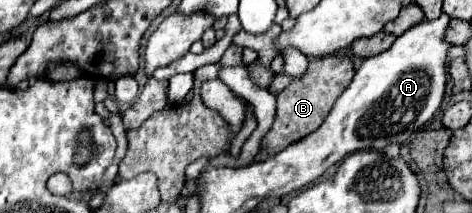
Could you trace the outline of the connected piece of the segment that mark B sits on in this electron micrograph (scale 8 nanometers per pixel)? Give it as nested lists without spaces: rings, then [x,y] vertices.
[[[345,53],[313,59],[309,63],[305,75],[297,77],[287,89],[283,89],[279,93],[277,119],[275,119],[271,131],[263,137],[261,145],[265,145],[269,151],[279,151],[279,149],[285,149],[287,145],[291,145],[293,141],[297,141],[297,139],[313,133],[325,121],[325,117],[333,109],[333,105],[339,99],[339,95],[351,83],[353,75],[355,75],[353,61]]]

